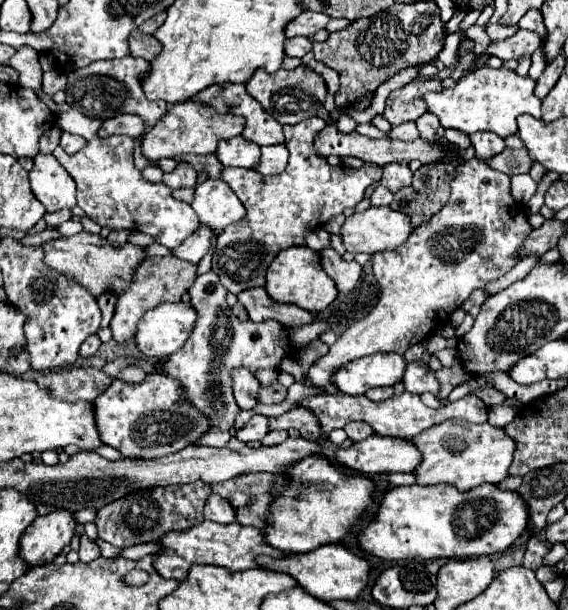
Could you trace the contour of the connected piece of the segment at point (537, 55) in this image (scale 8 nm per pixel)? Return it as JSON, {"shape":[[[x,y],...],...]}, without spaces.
{"shape":[[[539,45],[539,49],[531,55],[531,69],[529,69],[529,77],[531,79],[539,79],[539,75],[543,73],[543,69],[547,67],[547,61],[545,61],[545,53],[543,53],[545,49],[541,49],[541,45]]]}

